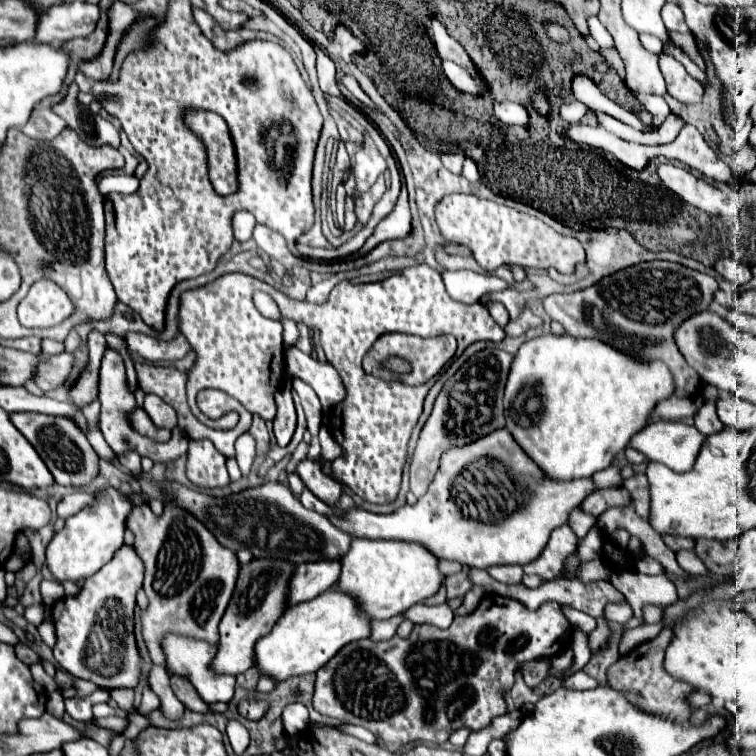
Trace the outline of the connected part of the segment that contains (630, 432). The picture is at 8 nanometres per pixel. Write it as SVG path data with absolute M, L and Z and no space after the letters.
M568 334L562 336L540 336L524 342L514 356L510 366L504 402L512 406L516 394L526 386L534 386L540 382L542 408L538 420L532 426L522 426L514 420L506 422L506 428L512 432L516 442L524 448L524 452L546 472L550 480L574 480L574 478L590 478L594 472L608 468L614 458L628 446L630 438L642 430L648 422L650 412L660 400L666 400L674 394L674 376L670 374L664 362L634 362L634 358L626 358L620 350L606 346L596 338L574 338Z

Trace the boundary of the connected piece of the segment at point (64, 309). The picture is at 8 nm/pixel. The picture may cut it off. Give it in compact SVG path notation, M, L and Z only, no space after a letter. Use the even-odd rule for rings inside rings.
M50 280L32 284L28 296L18 306L18 318L26 328L58 326L64 318L74 314L74 304L68 294Z

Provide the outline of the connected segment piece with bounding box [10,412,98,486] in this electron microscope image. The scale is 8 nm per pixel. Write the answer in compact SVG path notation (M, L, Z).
M16 412L10 414L12 424L26 436L26 440L34 446L40 454L44 464L48 466L54 482L60 486L84 486L90 484L92 478L98 474L98 456L92 450L86 436L74 426L74 422L66 418L54 418L44 414L30 414L30 412Z

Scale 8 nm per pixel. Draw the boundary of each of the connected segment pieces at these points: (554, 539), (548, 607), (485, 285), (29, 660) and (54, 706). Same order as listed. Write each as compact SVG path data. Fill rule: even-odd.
M568 524L556 528L544 548L544 552L524 566L524 574L540 576L544 582L556 580L562 572L562 562L576 550L576 534Z
M486 594L476 612L456 616L448 630L440 630L430 624L416 624L408 638L392 636L386 642L372 642L366 638L346 644L326 666L318 670L314 708L340 722L368 728L378 736L378 744L392 752L408 742L444 744L448 736L462 726L482 730L490 726L496 716L506 714L502 694L512 688L518 666L536 658L554 656L562 648L570 630L572 626L562 614L562 604L558 602L546 602L538 610L528 610L514 598Z
M454 272L450 280L444 278L446 290L460 302L478 302L480 296L502 290L502 280L496 276L474 274L474 272Z
M22 642L14 644L14 652L16 652L16 656L18 656L20 660L24 660L28 666L34 664L34 662L40 662L40 656L38 656L30 646L26 646L26 644L22 644Z
M56 690L47 696L46 711L57 718L62 718L65 714L64 698L60 696L60 691Z

